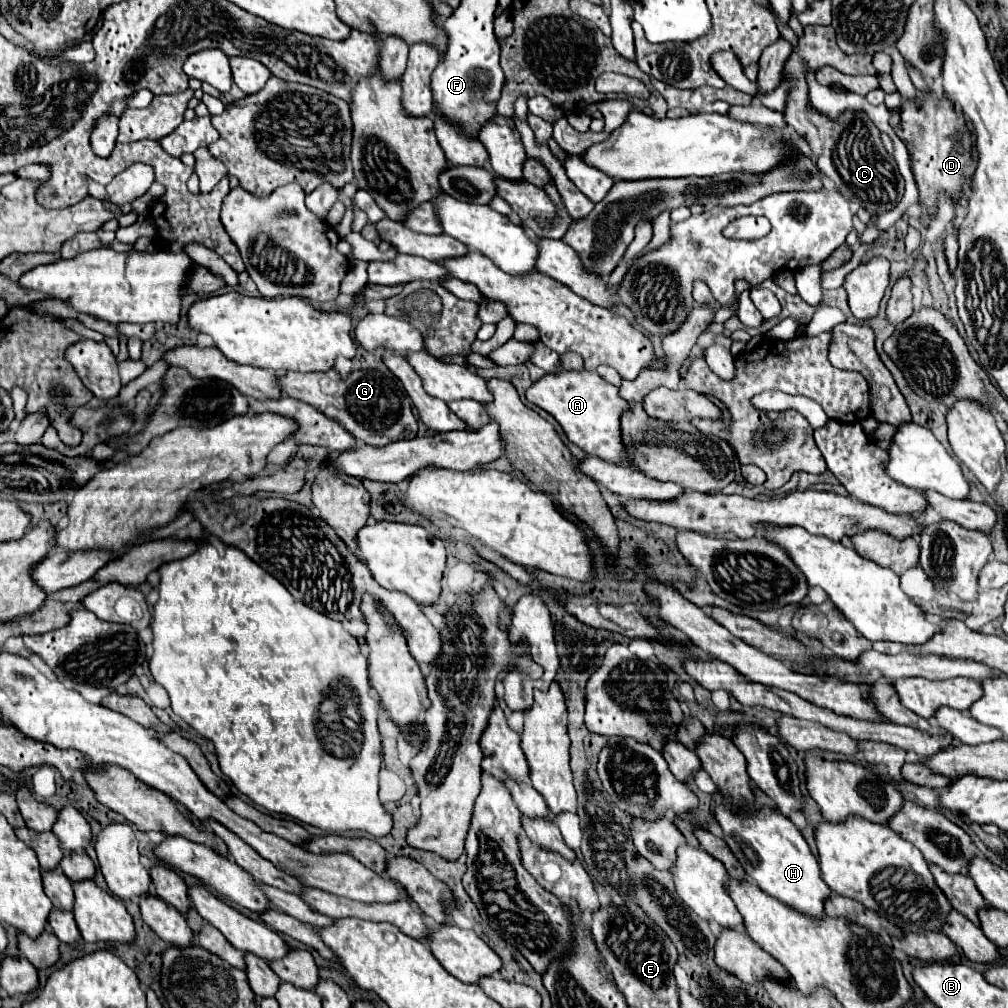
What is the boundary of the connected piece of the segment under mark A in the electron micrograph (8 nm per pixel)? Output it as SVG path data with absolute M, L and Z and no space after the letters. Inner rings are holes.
M596 371L546 373L526 389L526 399L550 413L564 429L568 441L588 455L616 465L626 463L626 449L620 443L620 415L626 409L626 401L618 395L618 387L606 383Z

